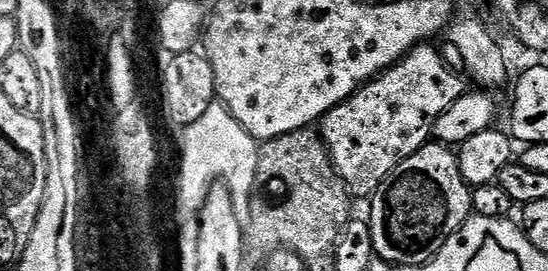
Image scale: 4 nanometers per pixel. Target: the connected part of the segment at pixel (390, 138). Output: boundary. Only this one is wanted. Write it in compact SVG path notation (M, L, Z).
M421 45L391 69L364 84L347 101L327 111L323 119L319 120L318 130L328 148L333 167L353 196L375 195L398 164L406 161L406 157L413 155L419 147L433 138L436 119L442 117L442 113L446 113L446 109L450 109L450 105L454 105L454 101L458 101L458 97L466 93L465 76L457 71L448 68L447 61L432 45Z

